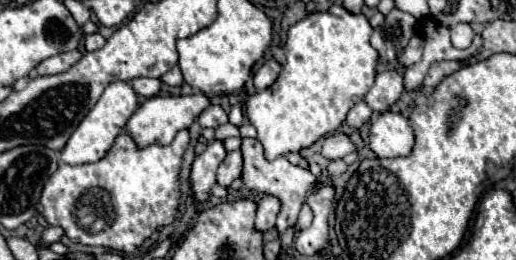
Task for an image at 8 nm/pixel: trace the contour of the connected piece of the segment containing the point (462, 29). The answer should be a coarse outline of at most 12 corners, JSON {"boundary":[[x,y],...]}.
{"boundary":[[469,24],[451,28],[455,48],[467,48],[473,40]]}

